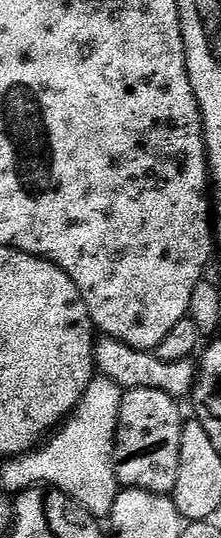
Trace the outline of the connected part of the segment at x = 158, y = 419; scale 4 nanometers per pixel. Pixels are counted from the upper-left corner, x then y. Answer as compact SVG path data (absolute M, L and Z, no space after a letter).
M136 388L123 393L118 412L118 427L114 432L114 475L119 487L173 495L176 472L180 468L180 432L184 421L184 415L178 406L181 406L179 399L156 388Z

